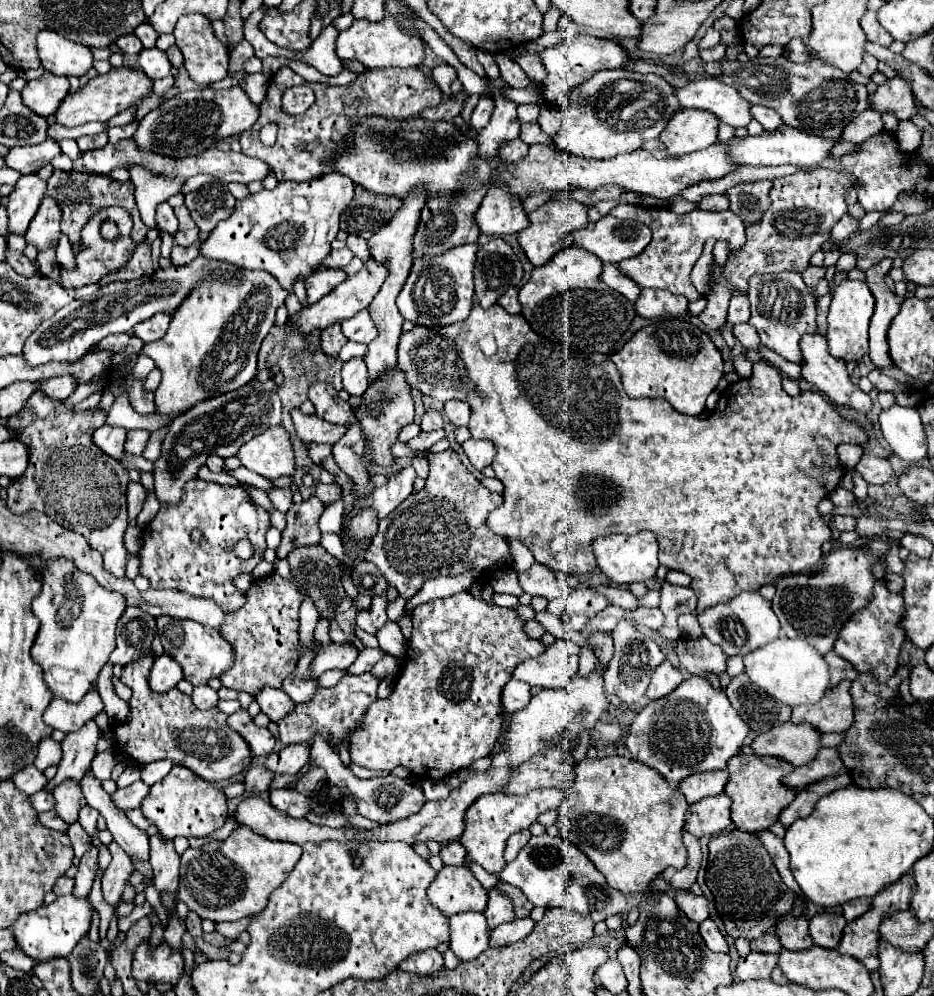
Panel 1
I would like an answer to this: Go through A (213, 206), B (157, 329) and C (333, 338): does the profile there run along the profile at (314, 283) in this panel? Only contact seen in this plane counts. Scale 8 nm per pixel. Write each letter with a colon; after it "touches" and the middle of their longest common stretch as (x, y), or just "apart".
A: apart
B: apart
C: apart

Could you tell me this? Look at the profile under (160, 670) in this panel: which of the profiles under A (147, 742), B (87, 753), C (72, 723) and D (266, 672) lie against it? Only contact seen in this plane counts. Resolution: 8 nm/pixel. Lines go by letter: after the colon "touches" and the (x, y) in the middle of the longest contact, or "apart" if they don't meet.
A: touches (149, 684)
B: apart
C: apart
D: apart

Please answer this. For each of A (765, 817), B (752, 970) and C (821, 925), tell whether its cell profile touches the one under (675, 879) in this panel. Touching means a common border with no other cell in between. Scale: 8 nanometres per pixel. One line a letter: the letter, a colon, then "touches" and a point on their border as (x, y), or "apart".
A: apart
B: apart
C: apart

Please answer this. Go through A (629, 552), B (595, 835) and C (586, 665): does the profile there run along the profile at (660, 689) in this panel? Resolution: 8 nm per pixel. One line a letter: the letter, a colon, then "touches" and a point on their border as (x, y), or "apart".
A: apart
B: apart
C: apart

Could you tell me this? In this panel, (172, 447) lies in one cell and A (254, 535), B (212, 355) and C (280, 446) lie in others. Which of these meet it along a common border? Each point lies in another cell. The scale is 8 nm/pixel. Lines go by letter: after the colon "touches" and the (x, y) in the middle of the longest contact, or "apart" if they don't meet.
A: touches (181, 494)
B: touches (208, 399)
C: touches (256, 435)

